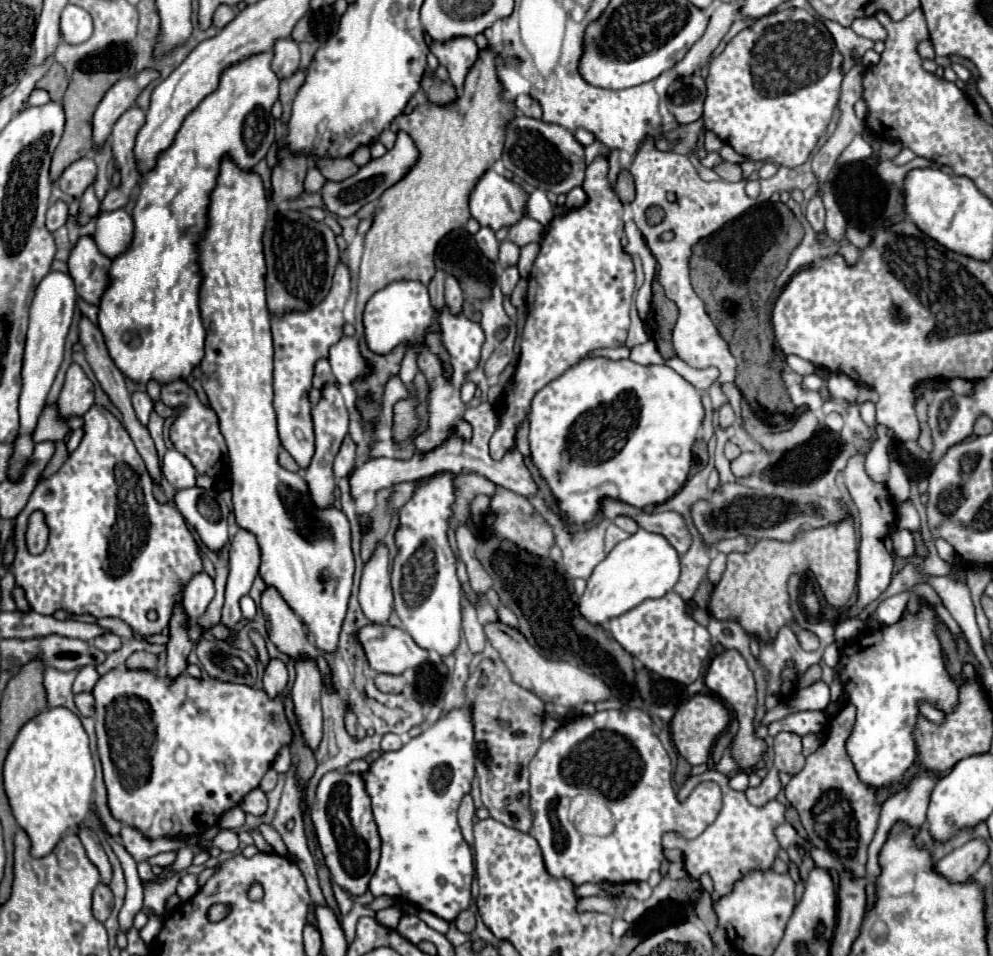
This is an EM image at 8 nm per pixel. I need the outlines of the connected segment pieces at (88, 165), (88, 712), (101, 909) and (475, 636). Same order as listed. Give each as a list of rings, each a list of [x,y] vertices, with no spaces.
[[[81,158],[81,160],[73,162],[71,166],[67,166],[63,170],[63,174],[57,180],[57,186],[65,194],[81,198],[83,192],[85,192],[85,188],[95,182],[95,172],[97,172],[95,162],[89,160],[89,158]]]
[[[89,692],[77,694],[75,696],[75,706],[77,706],[81,716],[89,716],[89,718],[95,716],[95,700],[93,700],[93,696]]]
[[[99,884],[93,890],[93,916],[99,922],[105,922],[109,918],[109,914],[111,914],[111,908],[113,908],[113,894],[111,894],[109,886]]]
[[[463,602],[463,632],[469,642],[469,650],[473,654],[481,654],[485,650],[485,632],[483,626],[477,622],[477,612],[471,602]]]

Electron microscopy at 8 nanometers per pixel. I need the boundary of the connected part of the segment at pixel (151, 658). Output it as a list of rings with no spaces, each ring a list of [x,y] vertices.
[[[133,652],[125,662],[129,670],[153,670],[155,664],[157,664],[157,656],[149,652]]]

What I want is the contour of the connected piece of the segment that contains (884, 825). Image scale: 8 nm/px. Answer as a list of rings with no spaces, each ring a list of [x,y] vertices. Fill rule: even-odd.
[[[921,772],[919,776],[915,776],[911,780],[911,784],[907,788],[903,788],[901,792],[889,796],[889,800],[883,804],[881,808],[881,816],[879,816],[879,824],[877,824],[877,832],[869,844],[869,854],[867,854],[867,876],[869,878],[877,878],[881,874],[881,864],[879,864],[879,854],[881,854],[881,848],[885,846],[885,842],[889,840],[891,836],[891,828],[897,824],[897,822],[903,822],[907,828],[913,828],[915,832],[919,832],[925,824],[925,812],[927,812],[927,804],[929,804],[929,794],[931,794],[931,788],[935,786],[935,776],[927,774],[927,772]]]

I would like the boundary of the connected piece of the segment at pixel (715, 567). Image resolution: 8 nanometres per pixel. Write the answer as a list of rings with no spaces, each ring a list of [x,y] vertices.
[[[721,554],[721,558],[713,558],[711,560],[711,564],[709,564],[709,582],[711,584],[717,584],[719,582],[719,578],[721,578],[721,574],[723,574],[723,570],[725,570],[725,558],[723,558],[723,554]]]

